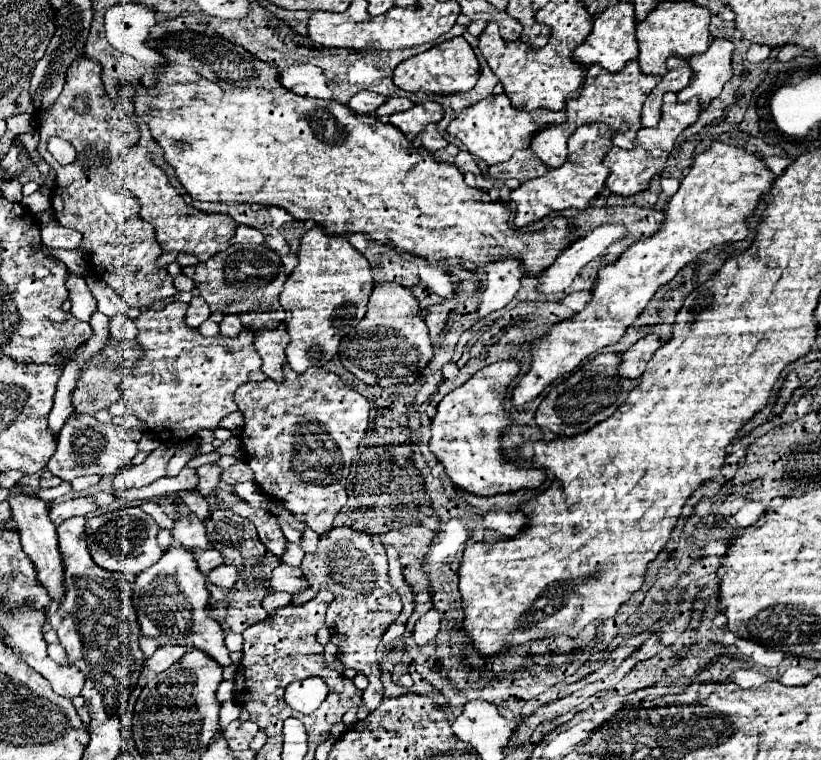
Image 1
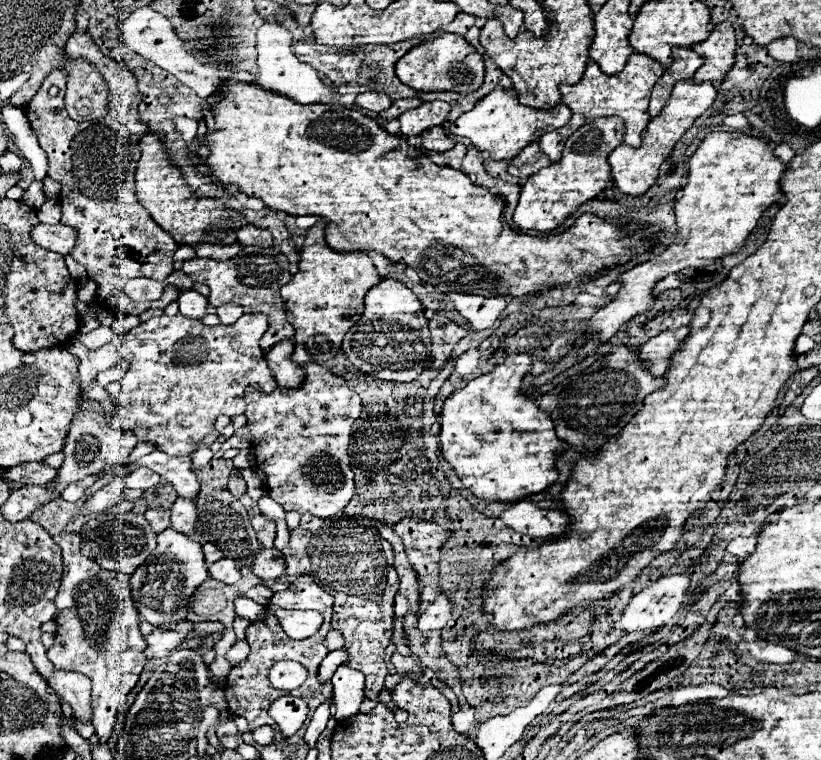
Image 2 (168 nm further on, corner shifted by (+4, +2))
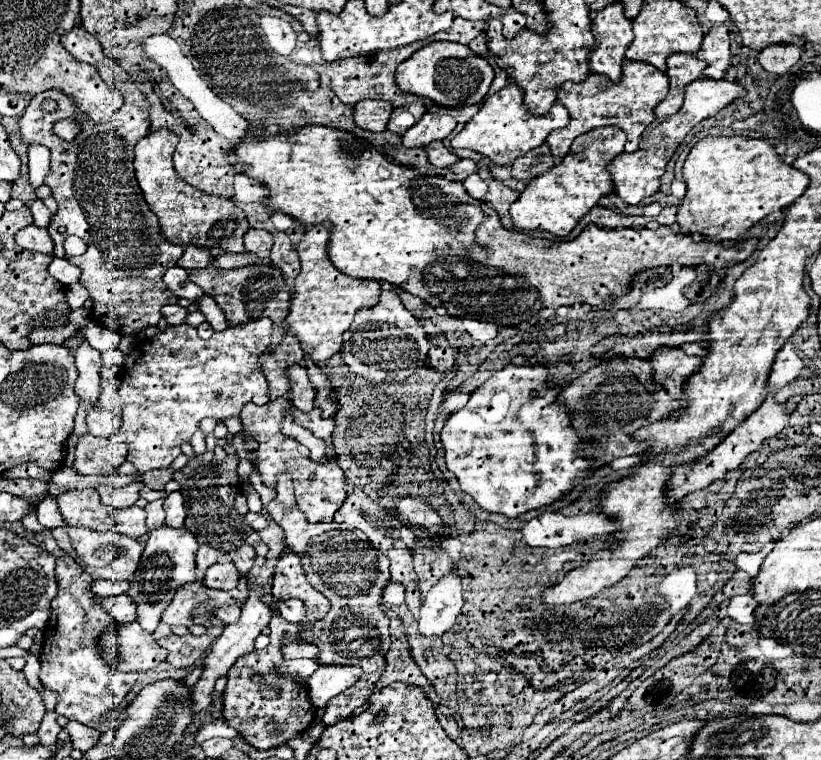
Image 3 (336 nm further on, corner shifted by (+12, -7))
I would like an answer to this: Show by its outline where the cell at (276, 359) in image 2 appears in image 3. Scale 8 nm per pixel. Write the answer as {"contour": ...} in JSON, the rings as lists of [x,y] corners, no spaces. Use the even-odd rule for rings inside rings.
{"contour":[[[290,365],[286,369],[286,377],[292,385],[292,389],[290,389],[292,405],[300,411],[310,411],[312,403],[314,403],[314,397],[316,397],[316,389],[308,381],[306,369],[302,365]]]}

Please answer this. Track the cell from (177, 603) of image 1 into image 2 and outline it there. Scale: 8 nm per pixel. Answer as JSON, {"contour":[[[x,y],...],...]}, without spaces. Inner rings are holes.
{"contour":[[[166,528],[158,534],[158,546],[152,556],[148,556],[148,560],[144,560],[144,564],[130,576],[134,604],[140,616],[152,626],[174,628],[174,624],[186,616],[190,596],[206,580],[206,576],[208,566],[204,562],[202,544],[190,536],[174,532],[172,528]]]}

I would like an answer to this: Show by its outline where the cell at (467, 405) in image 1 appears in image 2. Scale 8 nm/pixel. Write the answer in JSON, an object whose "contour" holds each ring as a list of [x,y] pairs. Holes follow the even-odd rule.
{"contour":[[[512,354],[492,372],[474,378],[462,390],[456,390],[442,408],[440,448],[444,460],[456,470],[462,484],[474,496],[486,502],[518,502],[530,494],[538,494],[552,486],[558,478],[556,456],[568,450],[568,444],[554,432],[554,422],[548,412],[536,406],[536,398],[522,392],[522,380],[532,370],[532,356]]]}

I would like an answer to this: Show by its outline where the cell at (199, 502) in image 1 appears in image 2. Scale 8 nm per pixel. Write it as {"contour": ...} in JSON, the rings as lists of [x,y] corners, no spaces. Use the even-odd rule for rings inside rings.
{"contour":[[[152,452],[136,462],[130,462],[130,464],[124,464],[124,466],[112,466],[112,468],[104,468],[100,472],[102,474],[114,474],[114,476],[124,476],[128,472],[134,472],[136,468],[144,466],[144,468],[150,468],[154,472],[158,472],[160,476],[164,476],[166,480],[172,482],[174,490],[178,492],[178,496],[182,498],[196,498],[198,496],[198,480],[196,480],[196,474],[192,472],[190,468],[192,464],[192,456],[168,456],[164,452]]]}

